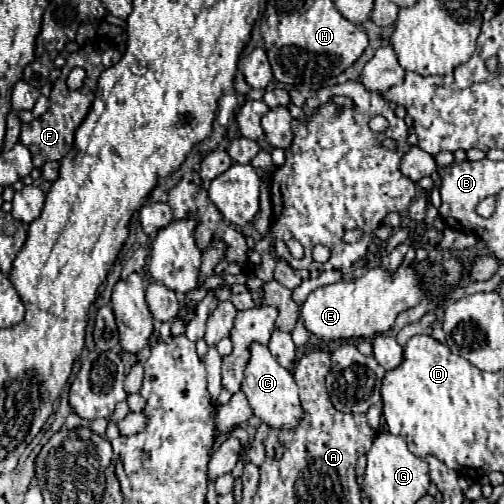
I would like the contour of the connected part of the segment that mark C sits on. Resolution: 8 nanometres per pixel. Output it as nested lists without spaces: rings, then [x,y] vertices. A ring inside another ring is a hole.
[[[250,344],[250,360],[244,370],[244,380],[242,380],[242,392],[246,394],[254,414],[266,422],[268,426],[274,428],[294,428],[302,416],[302,406],[298,400],[298,386],[292,378],[292,372],[286,370],[272,358],[268,346],[264,344]]]

